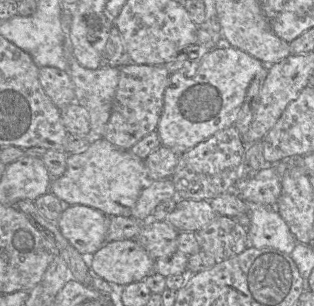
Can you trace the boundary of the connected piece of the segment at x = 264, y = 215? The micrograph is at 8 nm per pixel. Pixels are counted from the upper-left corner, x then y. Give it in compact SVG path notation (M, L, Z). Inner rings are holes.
M256 203L248 204L247 230L252 247L273 248L291 254L298 242L279 212L273 207Z

